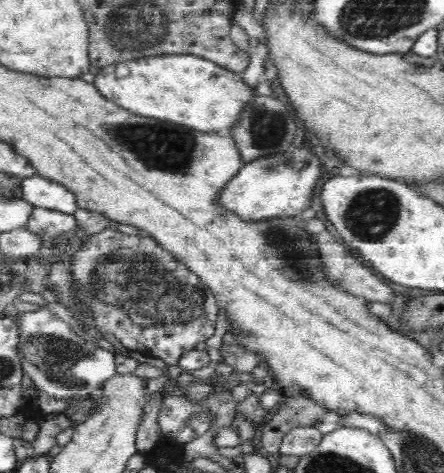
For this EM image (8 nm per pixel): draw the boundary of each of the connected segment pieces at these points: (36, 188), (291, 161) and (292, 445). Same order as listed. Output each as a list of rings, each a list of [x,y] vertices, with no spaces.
[[[39,174],[22,179],[23,199],[34,207],[52,209],[66,215],[78,210],[76,195],[68,188]]]
[[[291,148],[286,152],[262,157],[245,163],[240,176],[232,178],[232,184],[224,187],[224,204],[239,214],[244,222],[260,222],[301,215],[312,200],[314,184],[320,178],[320,160],[310,148]]]
[[[292,426],[284,435],[279,452],[281,455],[304,456],[320,444],[323,436],[315,426]]]

